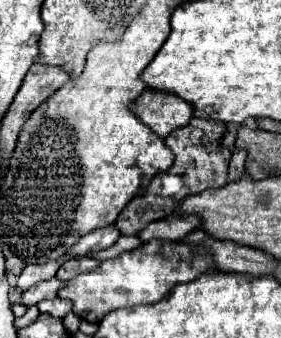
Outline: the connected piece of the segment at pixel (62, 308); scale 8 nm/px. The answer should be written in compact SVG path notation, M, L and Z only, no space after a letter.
M54 298L54 300L42 300L38 304L38 310L40 312L46 312L54 318L64 318L70 310L72 310L72 304L70 300L62 300L62 298Z

